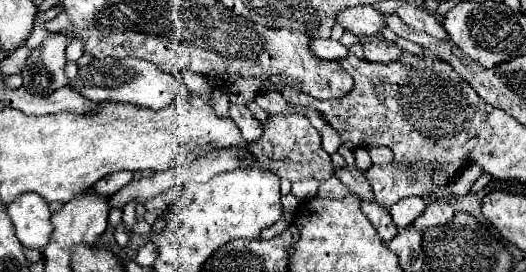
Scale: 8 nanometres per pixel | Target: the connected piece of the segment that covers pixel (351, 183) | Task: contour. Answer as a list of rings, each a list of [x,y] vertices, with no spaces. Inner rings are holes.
[[[341,168],[341,170],[337,170],[335,172],[335,176],[355,194],[355,196],[359,196],[361,200],[365,200],[365,202],[375,202],[375,194],[373,194],[373,190],[371,190],[371,184],[367,182],[367,178],[365,178],[365,174],[361,172],[361,170],[351,170],[351,168]]]

